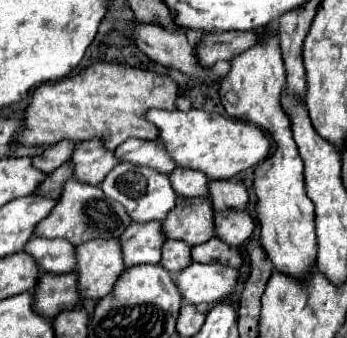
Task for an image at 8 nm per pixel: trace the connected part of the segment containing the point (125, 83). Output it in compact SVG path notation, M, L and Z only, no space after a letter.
M94 63L72 77L56 83L44 83L36 89L24 117L26 131L18 133L18 143L48 147L62 139L88 141L98 137L114 151L130 137L158 139L158 127L144 115L152 107L176 109L176 105L162 105L176 103L176 99L178 83L168 75L158 75L130 65Z

